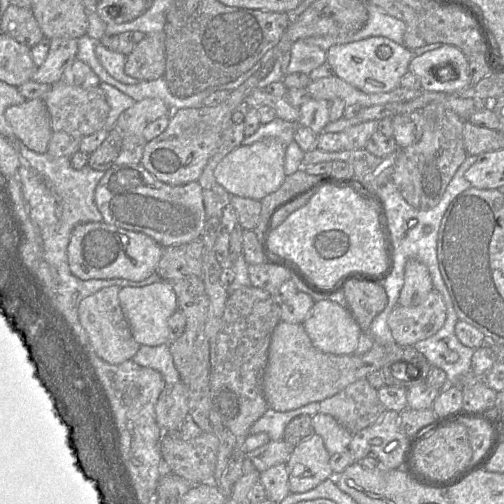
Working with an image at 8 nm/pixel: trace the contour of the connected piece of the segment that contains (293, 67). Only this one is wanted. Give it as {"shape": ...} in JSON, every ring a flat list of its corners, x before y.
{"shape":[[300,39,291,46,290,61,285,74,304,73,309,75,314,69,326,63,326,52,322,48]]}

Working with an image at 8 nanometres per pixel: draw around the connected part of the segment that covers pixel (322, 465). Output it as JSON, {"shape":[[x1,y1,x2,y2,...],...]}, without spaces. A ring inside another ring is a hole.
{"shape":[[316,433,296,445,286,464,288,487,291,493,307,492,328,478,335,477,330,464,330,453,327,451,323,439]]}

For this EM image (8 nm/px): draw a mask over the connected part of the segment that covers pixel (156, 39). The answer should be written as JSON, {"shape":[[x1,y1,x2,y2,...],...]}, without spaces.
{"shape":[[165,32,146,34,126,56,124,71,142,80,164,76,166,69]]}

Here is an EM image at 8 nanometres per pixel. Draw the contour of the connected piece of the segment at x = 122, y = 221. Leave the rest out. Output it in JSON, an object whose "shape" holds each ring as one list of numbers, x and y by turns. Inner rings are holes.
{"shape":[[141,163,114,164,105,171,95,190,95,201,105,223,142,232,153,238,162,248,201,239,204,231,206,213,199,182,169,185,157,180]]}

